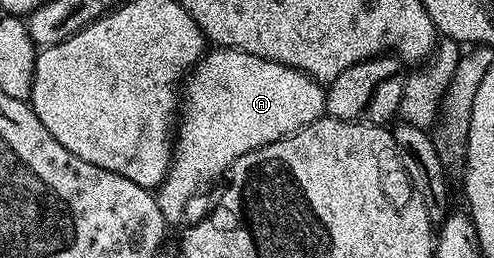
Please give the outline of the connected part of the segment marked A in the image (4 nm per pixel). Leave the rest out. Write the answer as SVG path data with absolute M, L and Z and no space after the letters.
M215 47L207 51L185 77L185 88L186 100L184 96L180 104L170 169L156 189L160 214L164 214L168 222L180 219L190 195L201 184L216 179L218 175L221 177L236 162L236 158L299 132L304 126L322 119L326 111L326 88L311 76L268 58L256 58L256 54L244 54L235 48Z

